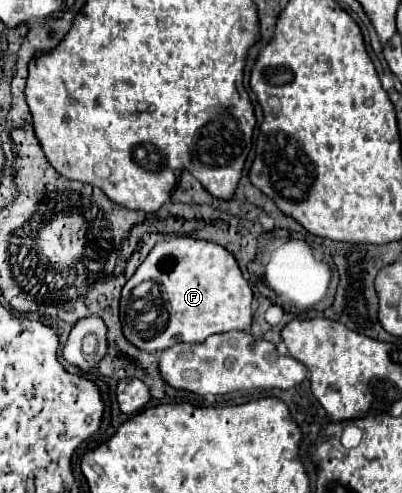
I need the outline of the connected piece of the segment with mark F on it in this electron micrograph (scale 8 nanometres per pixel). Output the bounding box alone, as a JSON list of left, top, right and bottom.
[120,238,254,352]

